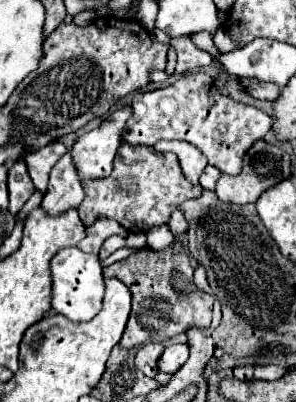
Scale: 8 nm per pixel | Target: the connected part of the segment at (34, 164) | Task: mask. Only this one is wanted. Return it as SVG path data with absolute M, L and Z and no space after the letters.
M53 142L53 144L49 144L49 148L41 148L41 152L33 152L33 156L25 156L29 176L41 194L47 192L49 172L65 152L67 152L67 148L61 142Z

